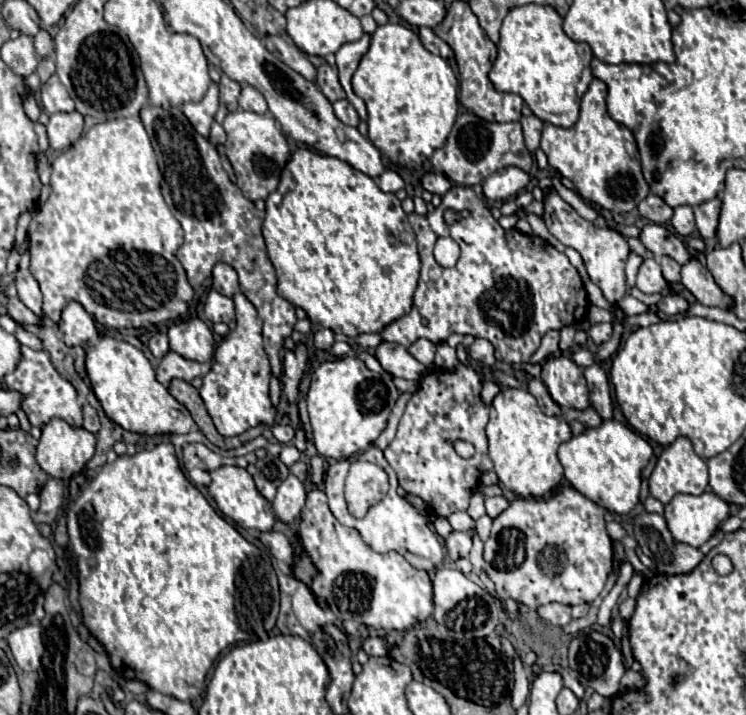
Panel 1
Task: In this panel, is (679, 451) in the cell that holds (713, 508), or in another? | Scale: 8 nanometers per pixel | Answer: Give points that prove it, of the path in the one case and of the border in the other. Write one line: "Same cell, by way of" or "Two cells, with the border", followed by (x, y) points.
Two cells, with the border (664, 505), (667, 505), (669, 502), (671, 502), (671, 500), (677, 494), (700, 496), (701, 494), (703, 494), (703, 492), (709, 490)

